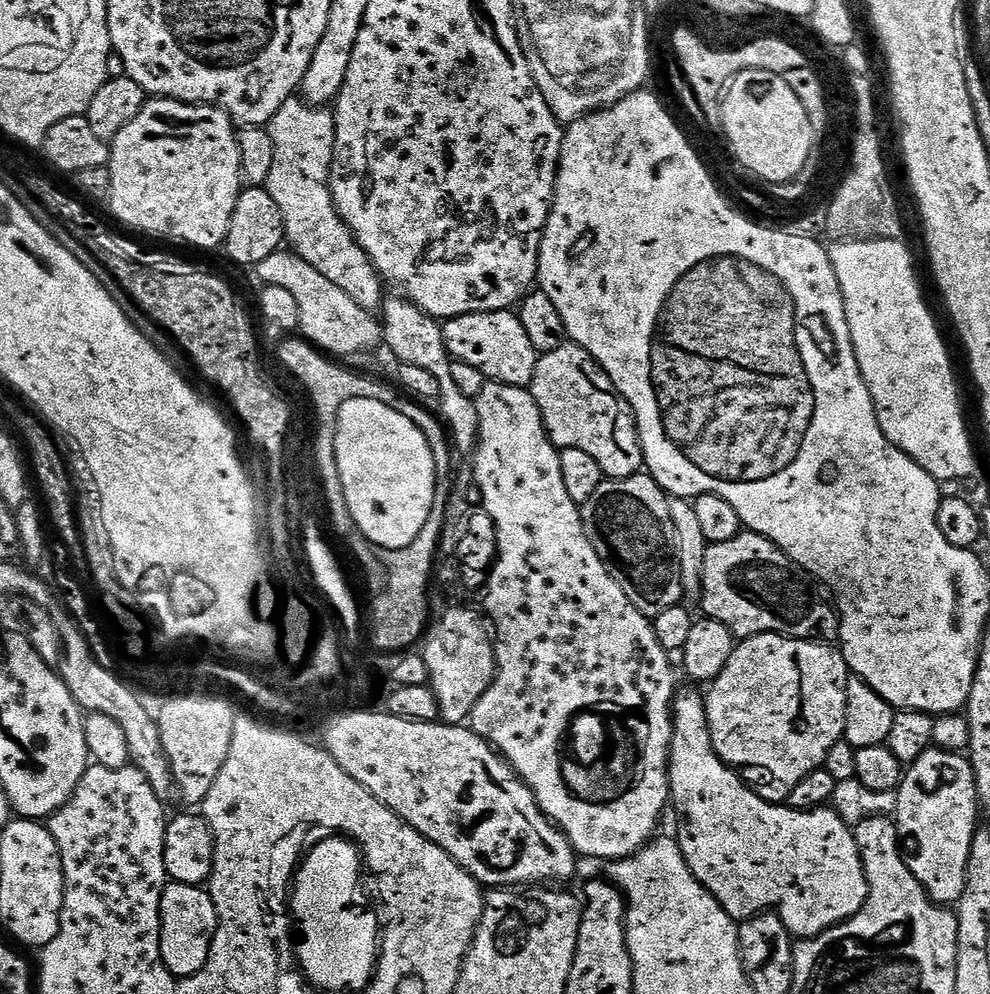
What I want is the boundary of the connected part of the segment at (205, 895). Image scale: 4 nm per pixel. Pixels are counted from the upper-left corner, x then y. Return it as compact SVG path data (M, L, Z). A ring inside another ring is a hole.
M165 884L160 903L160 949L162 962L166 962L173 976L193 976L202 970L202 966L206 966L217 926L218 914L211 892L195 884Z

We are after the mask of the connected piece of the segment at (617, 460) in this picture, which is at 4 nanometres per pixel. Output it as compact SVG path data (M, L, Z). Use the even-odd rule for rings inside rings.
M565 342L556 350L541 355L536 361L530 391L557 449L573 448L590 454L609 480L630 478L644 468L636 415L589 352Z

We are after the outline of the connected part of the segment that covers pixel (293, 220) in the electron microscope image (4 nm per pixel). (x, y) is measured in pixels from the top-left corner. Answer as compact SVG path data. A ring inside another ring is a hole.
M293 98L274 114L267 129L274 138L274 166L270 169L266 187L270 198L278 202L278 210L282 210L284 234L291 251L310 262L318 274L330 278L334 286L346 290L346 294L363 308L379 309L386 296L382 277L371 258L360 249L332 200L330 181L336 155L335 115L327 107L309 103L304 98Z

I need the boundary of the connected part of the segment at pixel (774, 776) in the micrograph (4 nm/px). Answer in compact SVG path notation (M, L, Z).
M767 632L766 634L758 634L741 639L735 645L730 654L730 662L726 662L726 666L722 670L722 674L718 674L718 678L711 681L710 687L707 689L704 705L706 706L706 714L708 715L708 729L712 735L712 745L714 750L729 768L735 768L740 773L741 780L748 785L752 791L758 793L762 799L769 800L772 804L778 804L787 801L790 790L794 790L794 786L798 786L798 782L802 782L802 778L806 778L806 774L810 774L816 768L824 766L826 754L830 754L830 746L834 746L837 742L844 739L844 727L846 726L846 698L848 697L848 682L850 679L850 669L846 661L844 661L843 651L831 648L828 644L815 644L812 638L793 638L790 636L780 636L777 632Z

